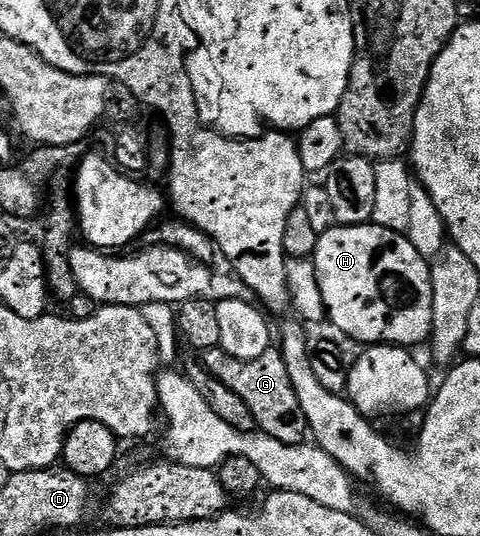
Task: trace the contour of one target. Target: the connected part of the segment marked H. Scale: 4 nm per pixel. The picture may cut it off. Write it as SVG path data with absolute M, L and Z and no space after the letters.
M374 224L366 226L341 226L336 225L329 232L319 235L319 243L315 249L315 257L313 259L315 271L317 272L317 284L321 284L321 296L325 300L325 308L327 309L327 318L337 329L343 334L348 334L355 342L363 342L362 344L390 344L392 346L401 346L404 348L416 348L428 341L431 337L431 329L433 328L433 280L431 279L431 262L421 256L421 252L417 252L417 248L413 248L413 244L407 239L406 234L398 234L389 228L381 228Z

